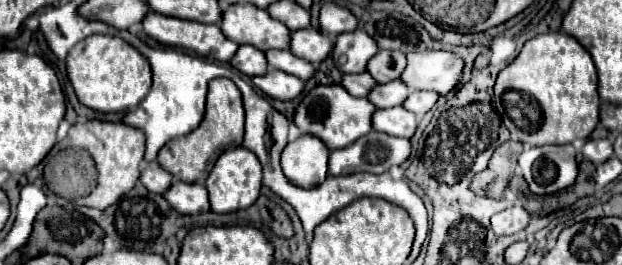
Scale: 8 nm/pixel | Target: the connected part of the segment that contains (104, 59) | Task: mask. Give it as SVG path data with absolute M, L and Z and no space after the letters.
M92 35L72 47L66 57L66 71L78 101L100 113L122 113L134 109L152 85L152 73L146 57L120 37L108 35Z

